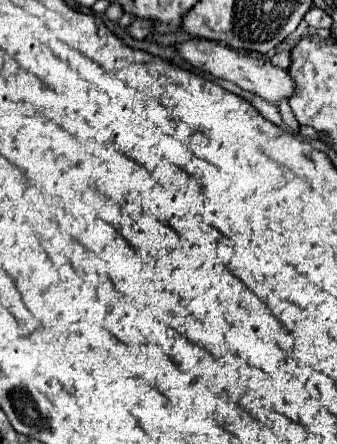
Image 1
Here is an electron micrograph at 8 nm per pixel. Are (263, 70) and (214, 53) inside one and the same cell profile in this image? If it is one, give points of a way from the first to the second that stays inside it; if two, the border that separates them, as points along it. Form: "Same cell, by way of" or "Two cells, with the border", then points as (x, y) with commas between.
Same cell, by way of (254, 70)

